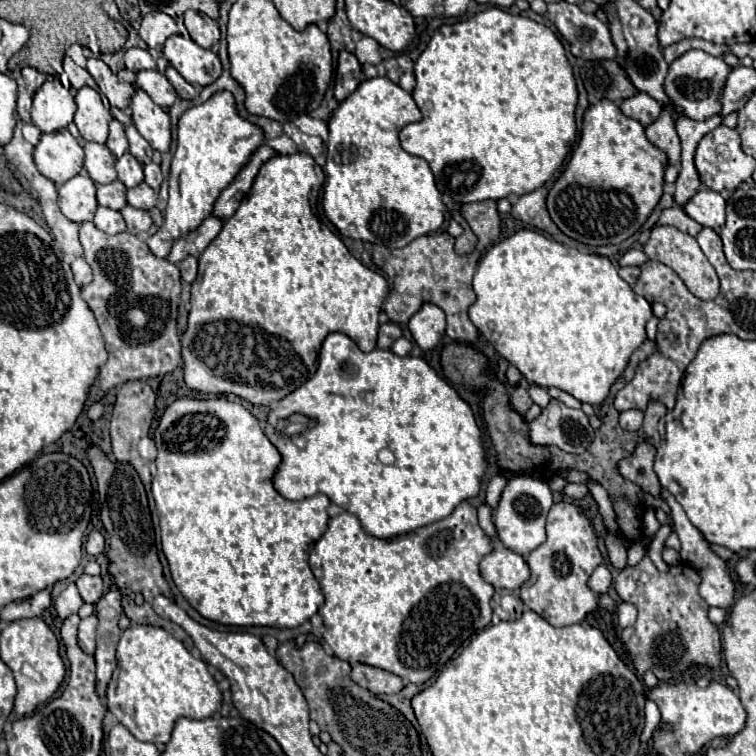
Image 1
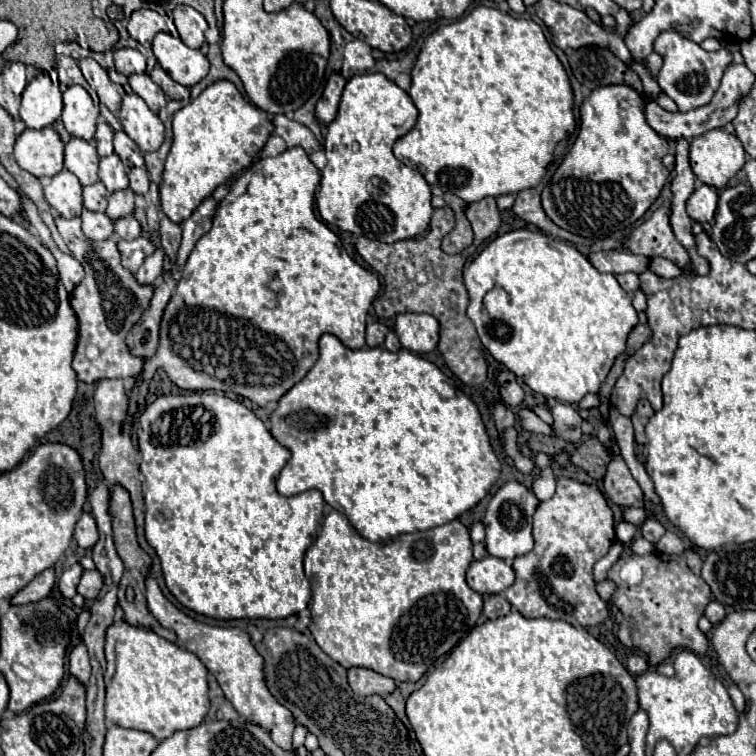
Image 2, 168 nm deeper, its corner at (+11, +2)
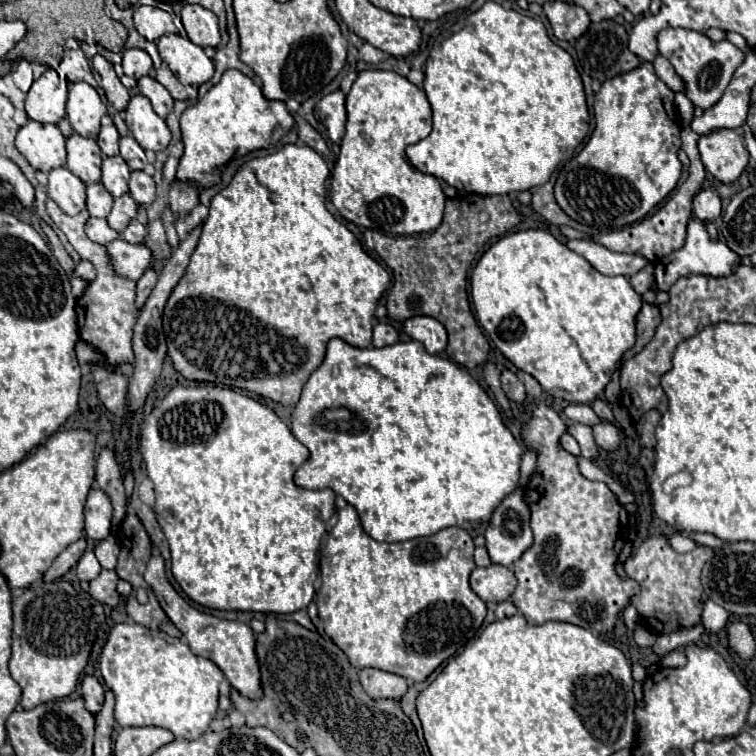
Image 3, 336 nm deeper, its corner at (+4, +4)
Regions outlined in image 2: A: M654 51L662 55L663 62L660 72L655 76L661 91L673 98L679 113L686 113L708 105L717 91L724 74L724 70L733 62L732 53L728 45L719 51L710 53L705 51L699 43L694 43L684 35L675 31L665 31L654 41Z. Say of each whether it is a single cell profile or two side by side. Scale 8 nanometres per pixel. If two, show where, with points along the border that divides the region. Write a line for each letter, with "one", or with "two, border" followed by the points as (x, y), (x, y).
A: one

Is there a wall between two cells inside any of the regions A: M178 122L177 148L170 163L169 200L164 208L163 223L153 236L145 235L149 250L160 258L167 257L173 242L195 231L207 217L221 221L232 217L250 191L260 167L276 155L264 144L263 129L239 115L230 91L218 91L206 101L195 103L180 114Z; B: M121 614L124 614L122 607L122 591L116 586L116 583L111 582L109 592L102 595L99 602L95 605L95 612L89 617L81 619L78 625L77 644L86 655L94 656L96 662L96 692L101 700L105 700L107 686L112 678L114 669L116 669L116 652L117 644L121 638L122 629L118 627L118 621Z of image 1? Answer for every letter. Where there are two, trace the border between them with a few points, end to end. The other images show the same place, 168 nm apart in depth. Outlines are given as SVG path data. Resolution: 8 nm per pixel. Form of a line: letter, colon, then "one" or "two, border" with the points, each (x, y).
A: two, border (263, 143), (218, 195), (212, 207), (212, 215)
B: two, border (94, 613), (97, 618), (94, 655)

